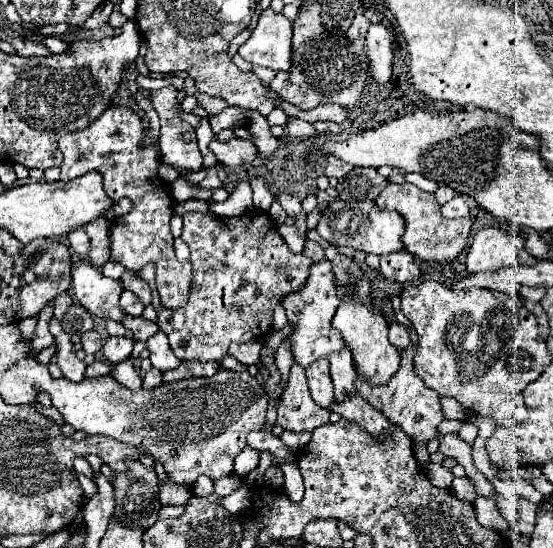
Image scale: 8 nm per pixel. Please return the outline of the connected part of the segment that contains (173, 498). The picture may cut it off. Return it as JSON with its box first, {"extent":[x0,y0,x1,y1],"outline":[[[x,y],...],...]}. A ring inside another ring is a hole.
{"extent":[160,478,192,506],"outline":[[[166,478],[166,484],[160,484],[160,502],[162,506],[186,506],[188,500],[192,498],[192,488],[182,488],[182,486],[174,486],[170,484],[170,480]]]}

